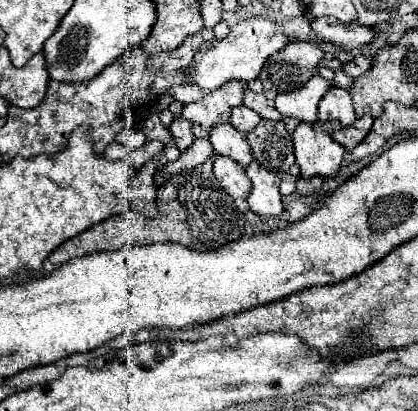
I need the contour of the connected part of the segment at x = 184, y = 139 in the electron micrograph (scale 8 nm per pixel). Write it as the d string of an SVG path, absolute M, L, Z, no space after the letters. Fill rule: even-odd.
M177 118L173 120L173 124L169 126L169 132L173 134L173 142L177 144L177 148L181 152L185 152L189 148L189 144L193 144L193 132L191 132L191 122L189 120L183 120L183 118Z

